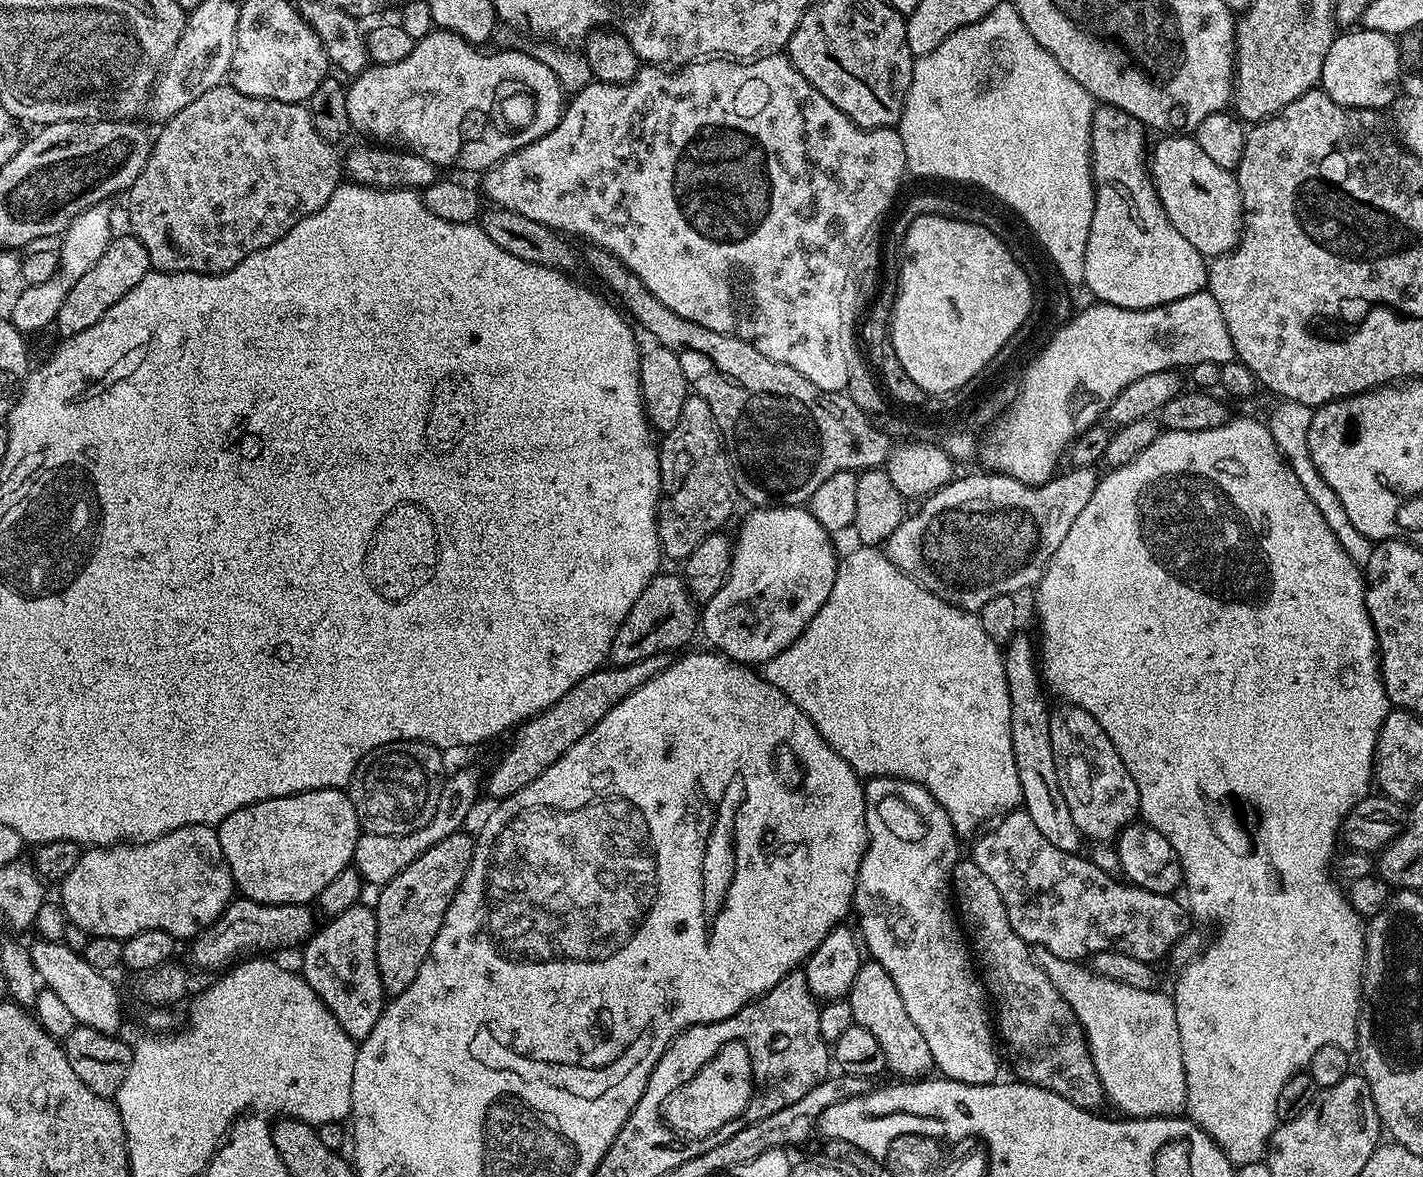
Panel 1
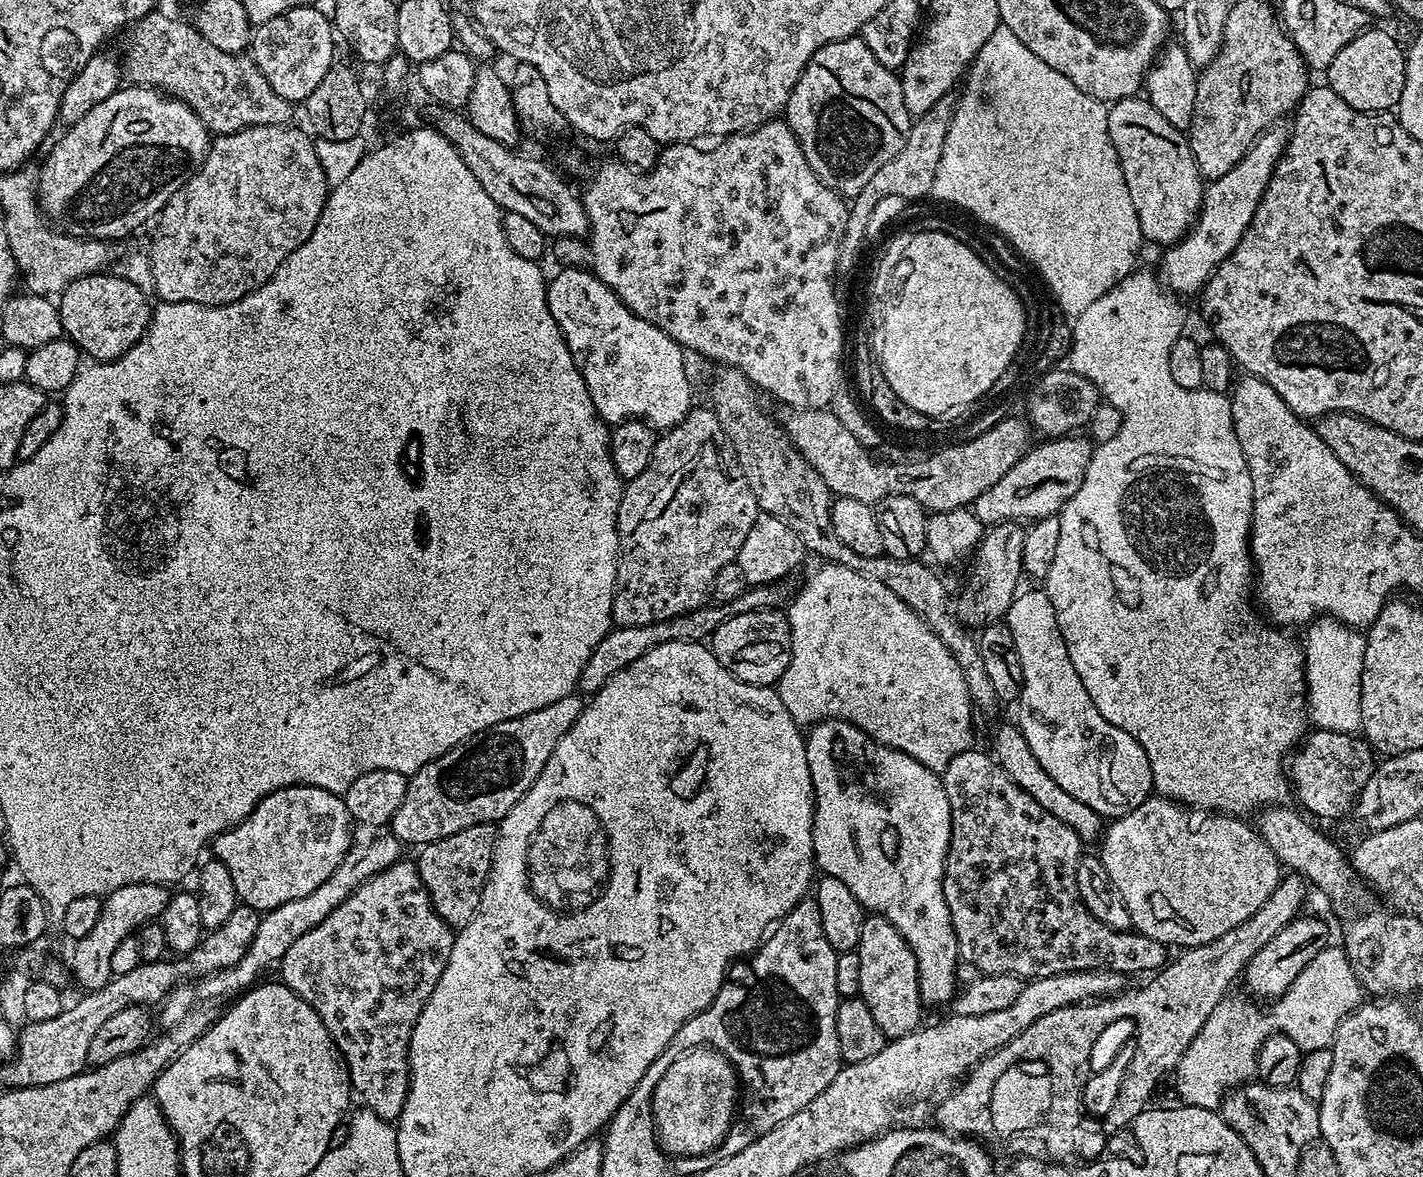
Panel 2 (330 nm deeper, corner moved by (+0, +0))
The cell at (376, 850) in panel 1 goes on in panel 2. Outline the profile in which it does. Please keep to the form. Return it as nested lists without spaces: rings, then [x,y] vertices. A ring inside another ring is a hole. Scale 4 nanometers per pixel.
[[[391,834],[376,836],[369,844],[359,844],[357,843],[344,855],[338,870],[334,870],[334,874],[330,874],[330,878],[326,878],[326,882],[322,882],[318,890],[305,894],[303,898],[294,898],[294,902],[282,902],[282,906],[274,906],[269,912],[263,913],[260,917],[258,934],[254,934],[254,942],[250,942],[246,954],[242,954],[242,958],[234,962],[234,966],[223,968],[209,976],[199,977],[195,982],[177,984],[164,999],[164,1003],[159,1005],[159,1027],[161,1024],[161,1029],[173,1028],[175,1024],[182,1022],[182,1018],[186,1018],[186,1014],[190,1014],[192,1009],[197,1007],[198,1002],[216,1002],[212,1000],[220,1000],[223,996],[234,998],[243,993],[271,964],[272,967],[279,965],[286,950],[290,950],[290,946],[294,946],[294,942],[298,942],[298,938],[302,938],[306,930],[314,930],[318,922],[326,922],[326,918],[330,918],[330,914],[334,914],[334,910],[338,910],[338,906],[342,906],[342,902],[350,898],[350,894],[359,884],[366,882],[374,874],[386,870],[386,866],[394,866],[394,862],[402,856],[400,852],[402,845]]]

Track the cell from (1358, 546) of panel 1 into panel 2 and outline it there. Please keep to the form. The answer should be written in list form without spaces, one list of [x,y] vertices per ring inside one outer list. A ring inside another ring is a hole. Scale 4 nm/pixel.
[[[1317,616],[1307,625],[1308,637],[1302,640],[1306,667],[1306,696],[1310,701],[1310,720],[1317,729],[1355,733],[1362,718],[1362,666],[1366,658],[1366,636],[1359,628],[1352,628],[1333,616]]]

